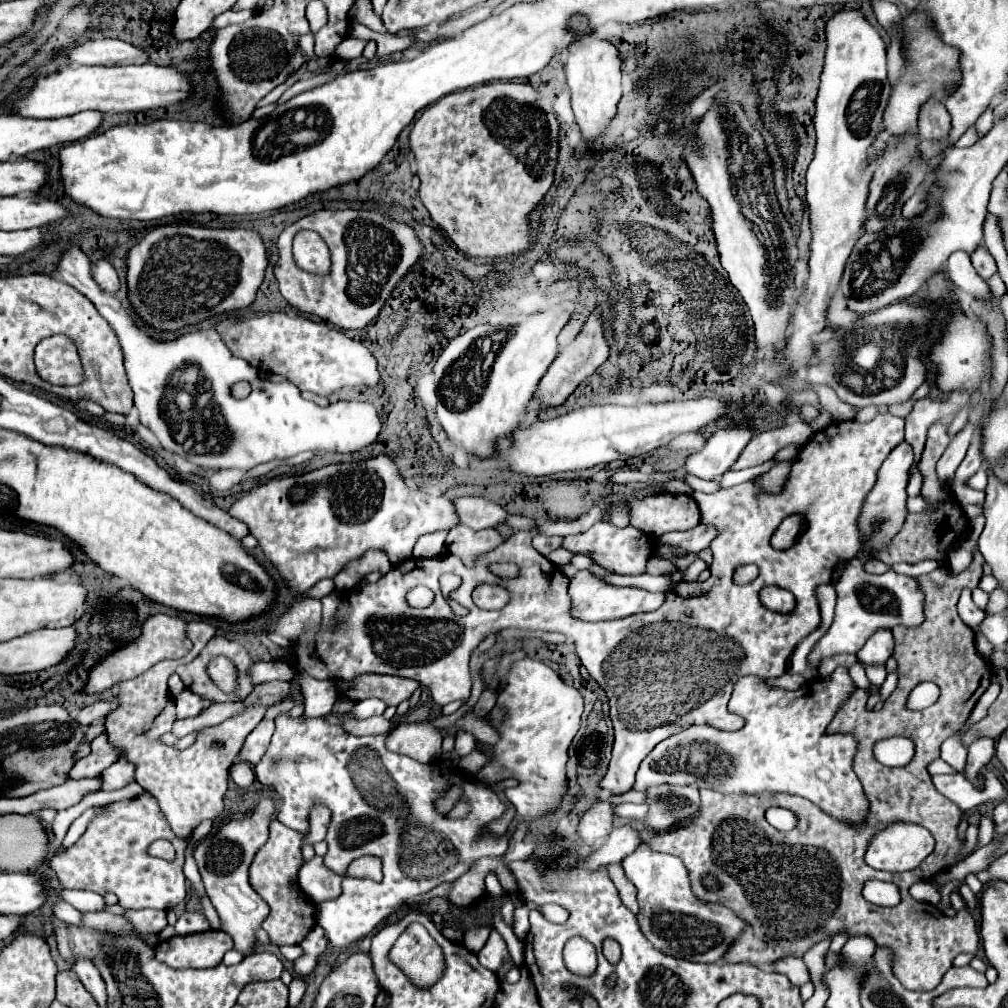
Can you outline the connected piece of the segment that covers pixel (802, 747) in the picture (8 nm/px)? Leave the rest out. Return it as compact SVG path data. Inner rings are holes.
M837 667L829 679L807 681L801 689L789 691L781 687L767 685L757 675L745 675L733 687L729 699L729 711L741 715L747 723L739 731L719 731L709 725L691 725L653 747L653 751L643 759L635 789L645 791L649 785L695 785L697 789L713 789L723 793L789 793L804 797L819 805L825 813L833 815L839 821L859 823L867 813L867 799L863 795L861 783L852 769L853 759L857 753L857 739L853 733L827 733L827 725L835 717L835 711L849 699L857 687L853 685L845 667Z

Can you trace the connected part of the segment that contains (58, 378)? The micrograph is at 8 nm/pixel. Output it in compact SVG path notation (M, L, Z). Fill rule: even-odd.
M67 335L43 339L35 349L35 367L41 379L53 385L79 385L85 379L77 347Z

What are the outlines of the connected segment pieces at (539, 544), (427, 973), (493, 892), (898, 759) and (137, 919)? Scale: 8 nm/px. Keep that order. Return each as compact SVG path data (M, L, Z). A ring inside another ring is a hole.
M535 535L533 537L533 547L541 553L541 555L549 555L551 551L561 547L561 537L545 537L545 535Z
M411 923L403 931L387 957L401 967L415 985L423 988L436 983L445 967L441 947L419 923Z
M489 873L489 875L487 875L485 885L487 885L487 895L489 895L491 901L495 901L495 899L499 899L499 897L503 895L503 889L501 889L501 885L499 885L499 881L497 881L497 877L495 877L495 873Z
M891 737L875 745L877 761L883 765L891 765L891 767L907 765L913 759L913 751L915 751L913 741L905 737Z
M127 909L123 913L123 917L135 927L135 931L139 931L139 935L147 937L153 935L157 931L161 931L167 925L167 917L165 911L161 909L141 909L141 911L133 911Z

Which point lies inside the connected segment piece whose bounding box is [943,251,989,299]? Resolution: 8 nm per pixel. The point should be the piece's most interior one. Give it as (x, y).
(959, 269)

